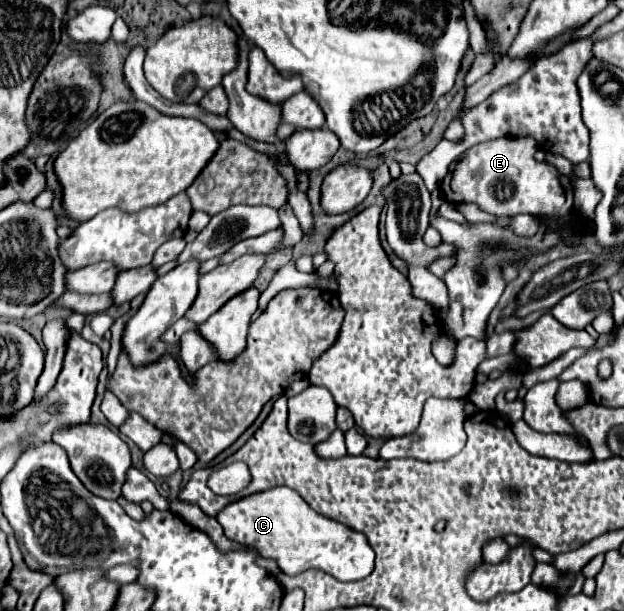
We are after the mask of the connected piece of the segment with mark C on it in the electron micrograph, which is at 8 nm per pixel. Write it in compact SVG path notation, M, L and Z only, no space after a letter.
M271 487L233 501L217 513L217 521L229 539L257 547L263 555L277 559L287 575L301 575L309 567L321 567L339 581L357 581L373 571L375 551L369 541L361 533L313 511L289 487Z

